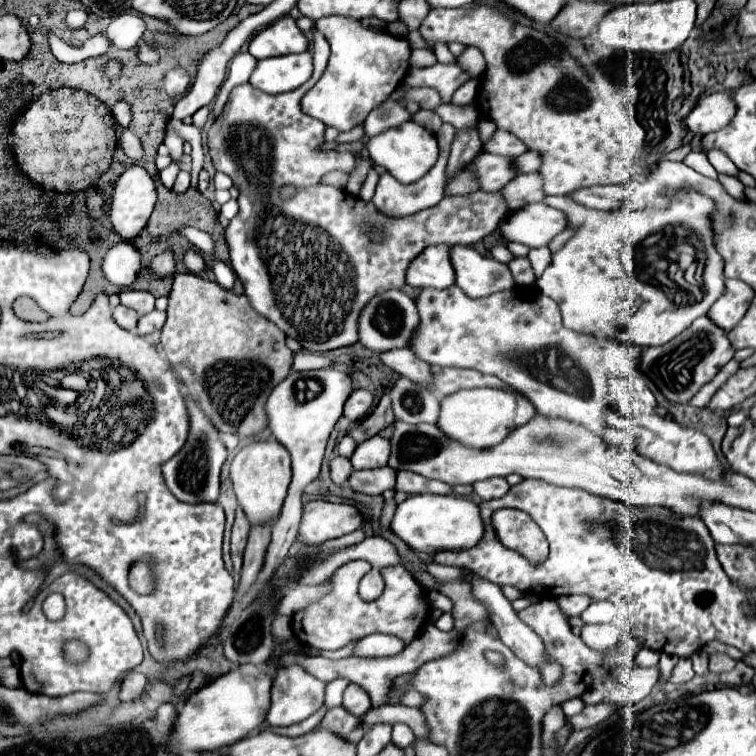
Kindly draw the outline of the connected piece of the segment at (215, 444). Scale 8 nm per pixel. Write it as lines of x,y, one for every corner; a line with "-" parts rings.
187,398
187,406
189,406
189,416
191,416
191,430
189,430
187,444
183,446
183,450
179,454
175,454
169,462
163,464
163,476
165,476
167,488
181,502
187,502
187,504
217,502
219,474
221,474
221,466
227,458
227,450
225,450
223,442
219,440
219,432
215,432
215,428
211,428
211,422
207,420
207,416
203,416
199,406
189,398

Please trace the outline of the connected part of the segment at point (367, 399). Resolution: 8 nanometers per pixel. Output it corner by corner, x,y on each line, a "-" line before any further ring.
365,388
353,390
351,396
349,396
347,402
345,402
343,414
345,414
351,422
357,422
357,420
361,420
361,418
369,412
371,404
373,404
373,394
371,394
369,390
365,390

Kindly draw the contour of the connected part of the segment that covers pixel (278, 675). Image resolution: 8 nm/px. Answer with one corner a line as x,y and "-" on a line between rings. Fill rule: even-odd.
277,668
271,688
271,708
267,712
269,726
291,726
309,718
321,708
325,682
303,672
303,668

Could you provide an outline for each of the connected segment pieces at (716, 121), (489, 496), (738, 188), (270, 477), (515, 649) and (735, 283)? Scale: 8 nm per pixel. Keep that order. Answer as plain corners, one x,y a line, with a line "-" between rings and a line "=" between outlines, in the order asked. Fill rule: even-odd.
735,90
713,92
705,96
687,116
687,128
695,134
709,134
725,128
737,112
=
491,478
491,480
481,480
477,484
473,484
473,490
475,494
481,498
481,500
495,500
495,498
501,498
507,494
509,490
509,484
505,478
=
719,174
719,181
730,196
733,196
733,198
737,198
738,200
746,199
744,194
745,187
738,179
=
275,440
245,446
231,462
231,480
237,494
237,502
243,508
251,526
269,524
277,520
283,500
287,496
287,486
291,482
291,460
287,456
287,450
=
471,576
471,586
473,586
475,596
489,608
489,612
491,612
491,622
493,622
493,626
499,630
501,642
503,642
505,646
509,646
511,652
513,652
515,656
519,656
523,662
527,662
529,666
539,668
541,678
543,678
543,684
547,684
547,686
559,684
559,680
561,680
561,676
563,676
563,668
547,654
543,640
541,640
525,622
519,620
517,612
513,610
511,602
503,596
501,588
495,586
495,584
491,584
491,582
487,582
487,580
483,580
483,578
479,578
479,576
=
725,280
723,296
709,308
707,316
721,330
731,330
747,312
747,304
751,304
751,288
741,280

